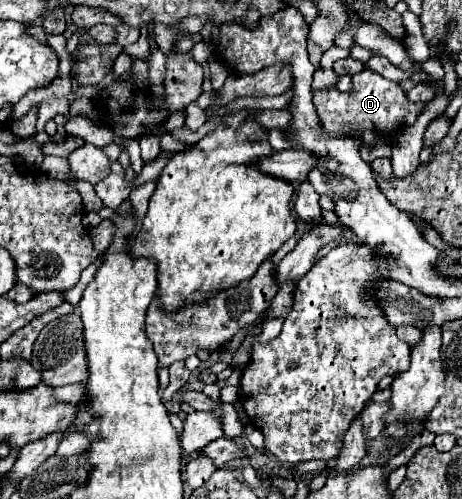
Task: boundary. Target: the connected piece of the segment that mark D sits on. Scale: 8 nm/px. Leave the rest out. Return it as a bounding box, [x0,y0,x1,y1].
[312,69,426,145]

